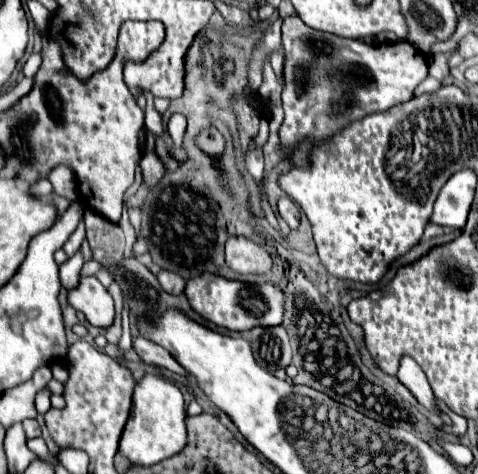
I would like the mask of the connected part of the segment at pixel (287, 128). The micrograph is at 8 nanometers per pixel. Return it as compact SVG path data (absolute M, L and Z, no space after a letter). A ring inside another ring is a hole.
M298 16L284 18L282 46L286 118L280 128L280 138L284 144L292 146L292 160L296 166L306 166L312 146L316 146L318 140L336 134L348 122L360 120L368 114L390 110L400 102L408 102L414 88L428 76L426 56L408 42L400 40L396 44L370 46L362 40L316 32L308 28ZM326 86L330 86L332 90L324 92ZM310 90L316 92L312 94L312 98L308 98ZM344 92L348 92L348 100L340 104L340 96L344 96Z

